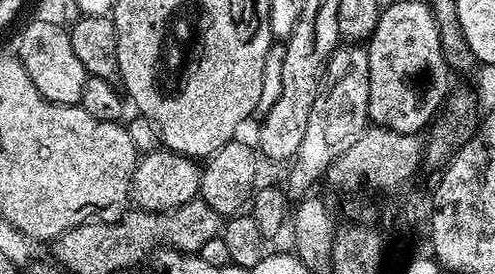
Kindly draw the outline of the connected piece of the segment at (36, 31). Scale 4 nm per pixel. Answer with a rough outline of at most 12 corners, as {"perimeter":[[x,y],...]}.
{"perimeter":[[63,26],[22,27],[26,71],[41,97],[78,106],[89,75]]}

